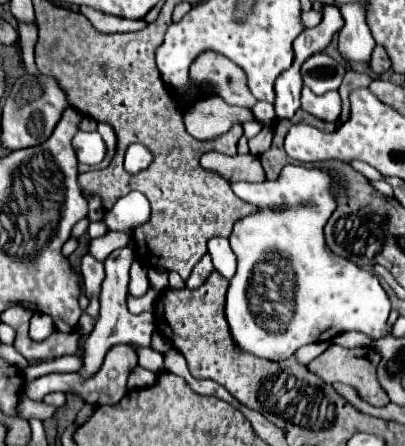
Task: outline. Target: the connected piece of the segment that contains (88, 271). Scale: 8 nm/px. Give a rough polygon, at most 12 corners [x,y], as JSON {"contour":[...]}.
{"contour":[[86,253],[80,261],[84,291],[86,313],[98,315],[98,291],[104,263]]}

